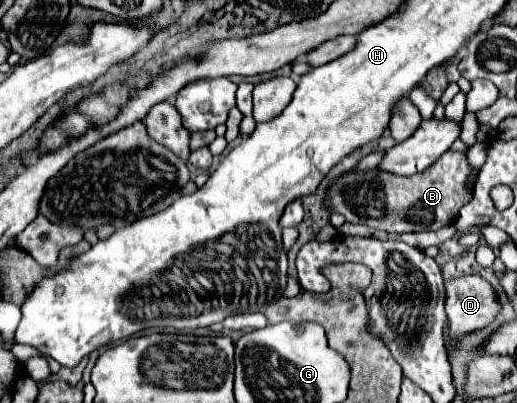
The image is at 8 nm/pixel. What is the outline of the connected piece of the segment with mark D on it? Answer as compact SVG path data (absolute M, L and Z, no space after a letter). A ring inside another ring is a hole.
M461 277L447 281L445 311L451 335L487 327L499 311L493 287L483 277Z

